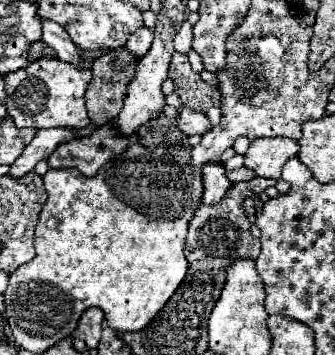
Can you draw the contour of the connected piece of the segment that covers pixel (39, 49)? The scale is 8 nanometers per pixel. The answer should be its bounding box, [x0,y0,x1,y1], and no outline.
[28,41,56,63]

